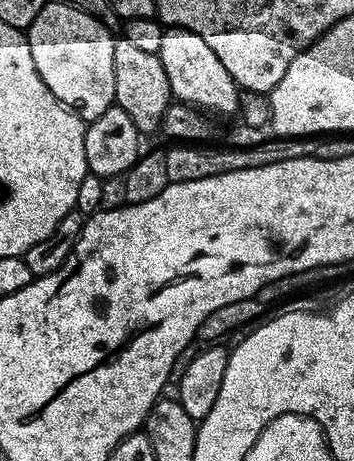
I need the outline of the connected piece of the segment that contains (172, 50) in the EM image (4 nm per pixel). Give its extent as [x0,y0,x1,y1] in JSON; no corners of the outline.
[157,28,242,116]

